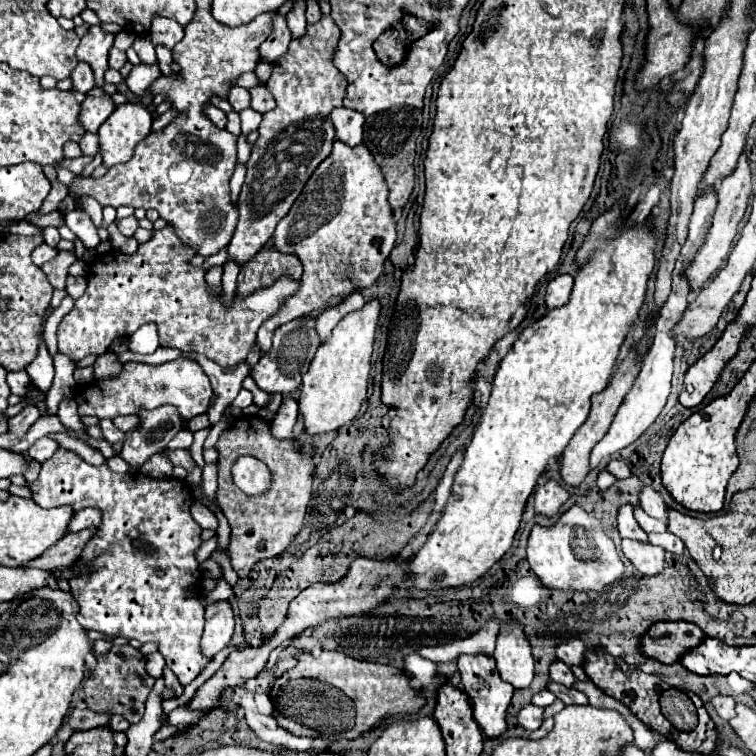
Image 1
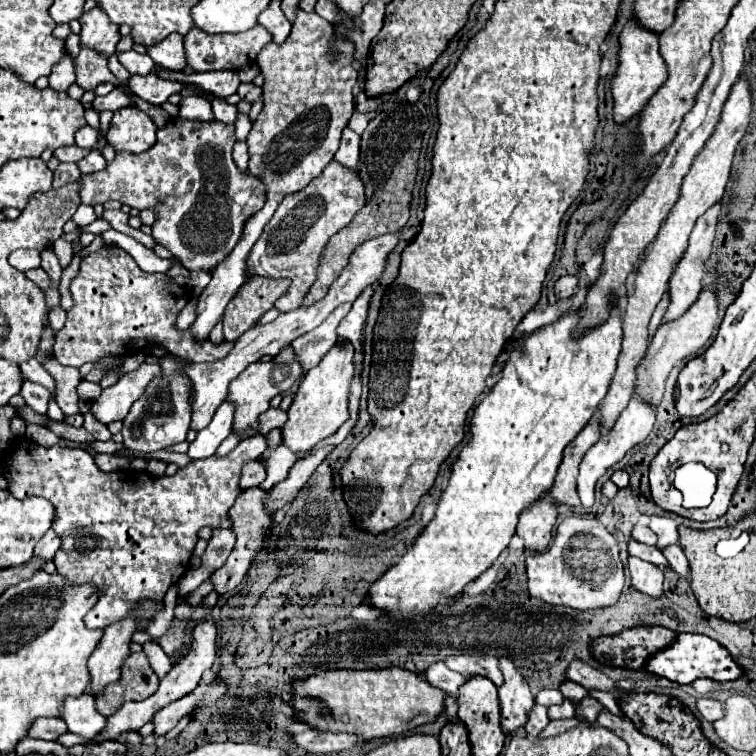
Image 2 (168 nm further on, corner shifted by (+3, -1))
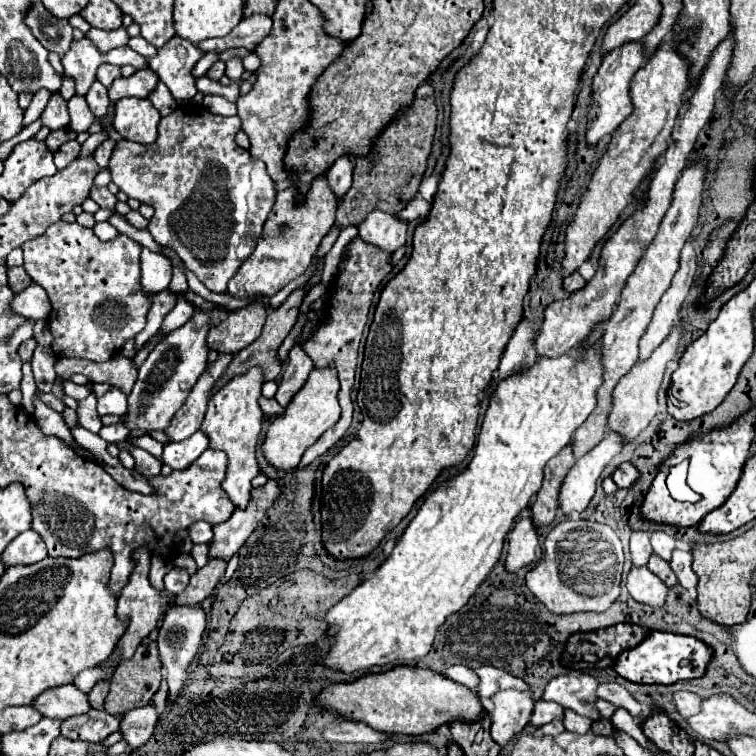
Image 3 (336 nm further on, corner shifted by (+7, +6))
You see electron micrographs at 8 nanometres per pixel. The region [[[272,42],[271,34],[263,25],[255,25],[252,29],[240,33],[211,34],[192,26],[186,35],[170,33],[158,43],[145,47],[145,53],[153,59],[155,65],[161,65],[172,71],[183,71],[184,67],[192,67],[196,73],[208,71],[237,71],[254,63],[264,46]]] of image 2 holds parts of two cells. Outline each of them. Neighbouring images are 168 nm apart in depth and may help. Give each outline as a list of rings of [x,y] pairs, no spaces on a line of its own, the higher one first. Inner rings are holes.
[[[255,25],[252,29],[240,33],[211,34],[192,26],[190,31],[183,35],[185,62],[196,73],[208,71],[237,71],[254,63],[264,46],[272,42],[271,34],[263,25]]]
[[[170,33],[165,39],[158,43],[145,47],[145,53],[153,59],[155,65],[161,65],[172,71],[183,71],[187,66],[185,62],[185,49],[183,47],[183,36],[178,33]]]

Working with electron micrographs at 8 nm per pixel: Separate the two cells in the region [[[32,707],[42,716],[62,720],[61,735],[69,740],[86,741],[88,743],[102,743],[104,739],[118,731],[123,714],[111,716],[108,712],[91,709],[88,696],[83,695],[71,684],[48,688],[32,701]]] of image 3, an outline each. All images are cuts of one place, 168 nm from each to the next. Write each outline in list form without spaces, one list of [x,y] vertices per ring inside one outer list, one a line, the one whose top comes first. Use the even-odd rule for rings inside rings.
[[[71,684],[48,688],[34,698],[31,706],[42,716],[62,721],[69,716],[77,716],[91,710],[88,696],[77,691]]]
[[[91,709],[62,721],[61,735],[69,740],[102,743],[112,732],[118,731],[122,717],[122,713],[111,716],[108,712]]]

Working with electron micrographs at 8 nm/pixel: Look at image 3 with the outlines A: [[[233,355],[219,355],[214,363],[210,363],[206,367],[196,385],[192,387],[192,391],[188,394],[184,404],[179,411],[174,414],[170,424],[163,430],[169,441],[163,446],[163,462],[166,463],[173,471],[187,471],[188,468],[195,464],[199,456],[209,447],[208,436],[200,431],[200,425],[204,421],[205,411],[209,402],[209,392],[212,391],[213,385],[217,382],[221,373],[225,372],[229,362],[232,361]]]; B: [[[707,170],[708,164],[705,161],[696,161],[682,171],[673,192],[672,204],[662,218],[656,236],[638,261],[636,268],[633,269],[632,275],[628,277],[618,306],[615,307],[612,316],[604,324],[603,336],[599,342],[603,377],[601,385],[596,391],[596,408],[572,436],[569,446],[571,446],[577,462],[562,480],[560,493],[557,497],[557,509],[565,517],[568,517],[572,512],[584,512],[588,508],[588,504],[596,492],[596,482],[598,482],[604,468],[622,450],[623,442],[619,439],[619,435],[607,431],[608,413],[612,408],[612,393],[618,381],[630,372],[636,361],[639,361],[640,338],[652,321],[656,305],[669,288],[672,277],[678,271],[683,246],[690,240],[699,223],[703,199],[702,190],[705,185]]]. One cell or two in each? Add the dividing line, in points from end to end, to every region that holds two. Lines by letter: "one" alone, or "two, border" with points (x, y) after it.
A: two, border (199, 429), (184, 439), (168, 442)
B: two, border (607, 431), (594, 447), (577, 459)

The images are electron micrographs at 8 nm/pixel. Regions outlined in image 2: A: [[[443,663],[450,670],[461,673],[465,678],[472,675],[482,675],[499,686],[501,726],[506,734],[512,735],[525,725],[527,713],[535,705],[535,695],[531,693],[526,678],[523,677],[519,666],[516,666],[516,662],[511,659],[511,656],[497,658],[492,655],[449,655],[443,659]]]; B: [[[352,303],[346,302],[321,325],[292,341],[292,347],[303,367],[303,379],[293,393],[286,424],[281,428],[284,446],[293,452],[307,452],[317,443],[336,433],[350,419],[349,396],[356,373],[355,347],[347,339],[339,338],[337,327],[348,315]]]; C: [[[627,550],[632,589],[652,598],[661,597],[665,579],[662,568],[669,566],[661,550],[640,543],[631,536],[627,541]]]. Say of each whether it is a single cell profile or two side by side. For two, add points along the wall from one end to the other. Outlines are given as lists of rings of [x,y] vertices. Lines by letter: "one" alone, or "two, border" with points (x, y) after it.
A: two, border (498, 658), (498, 667), (502, 676), (499, 685)
B: two, border (339, 338), (316, 364), (304, 374)
C: two, border (629, 556), (632, 555), (648, 560), (663, 567)

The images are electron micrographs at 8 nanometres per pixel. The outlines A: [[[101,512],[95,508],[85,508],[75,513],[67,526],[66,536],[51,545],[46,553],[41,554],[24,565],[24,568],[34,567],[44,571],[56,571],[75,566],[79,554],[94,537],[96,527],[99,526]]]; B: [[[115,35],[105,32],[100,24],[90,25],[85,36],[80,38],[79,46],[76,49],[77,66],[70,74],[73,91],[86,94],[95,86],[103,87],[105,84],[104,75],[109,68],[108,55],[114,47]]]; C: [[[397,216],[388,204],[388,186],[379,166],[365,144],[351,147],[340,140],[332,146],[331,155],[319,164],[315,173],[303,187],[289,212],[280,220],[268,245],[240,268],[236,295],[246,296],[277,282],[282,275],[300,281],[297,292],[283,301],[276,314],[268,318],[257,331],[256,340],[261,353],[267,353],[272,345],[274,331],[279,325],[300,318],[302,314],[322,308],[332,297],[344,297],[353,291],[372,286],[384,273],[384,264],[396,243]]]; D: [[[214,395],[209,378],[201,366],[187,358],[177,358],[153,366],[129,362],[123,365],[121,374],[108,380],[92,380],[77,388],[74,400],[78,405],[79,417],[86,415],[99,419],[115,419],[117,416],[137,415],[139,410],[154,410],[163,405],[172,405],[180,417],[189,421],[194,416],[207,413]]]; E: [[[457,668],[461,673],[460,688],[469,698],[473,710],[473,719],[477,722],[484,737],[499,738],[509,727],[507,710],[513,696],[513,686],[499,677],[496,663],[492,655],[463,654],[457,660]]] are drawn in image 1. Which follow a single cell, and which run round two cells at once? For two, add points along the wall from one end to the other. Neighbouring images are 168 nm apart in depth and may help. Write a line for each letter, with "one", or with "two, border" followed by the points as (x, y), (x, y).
A: two, border (95, 528), (88, 527), (66, 534)
B: two, border (78, 61), (84, 61), (91, 68), (96, 85)
C: two, border (268, 245), (274, 246), (281, 252), (292, 253), (299, 260), (302, 266), (300, 281)
D: one
E: one

